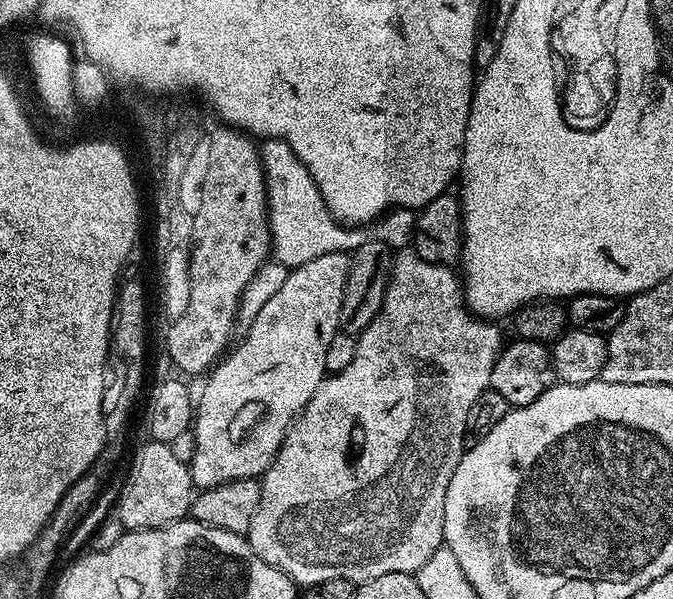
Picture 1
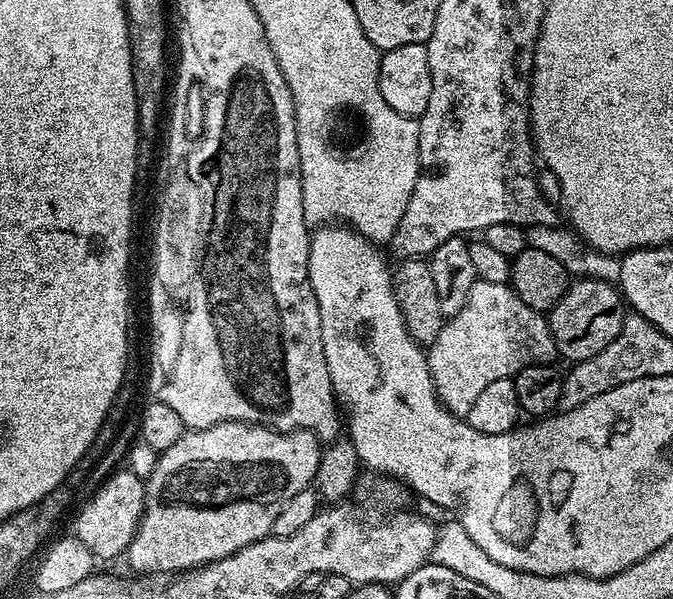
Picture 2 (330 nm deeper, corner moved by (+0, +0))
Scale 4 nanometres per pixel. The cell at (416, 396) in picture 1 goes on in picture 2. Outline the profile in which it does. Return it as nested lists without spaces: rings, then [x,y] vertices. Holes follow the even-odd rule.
[[[477,280],[474,286],[470,286],[470,294],[466,294],[466,306],[462,306],[458,314],[445,319],[438,338],[427,345],[426,355],[432,375],[432,388],[440,395],[437,396],[439,403],[455,416],[467,418],[470,406],[474,406],[478,394],[482,394],[490,382],[498,382],[498,378],[513,379],[519,372],[526,370],[526,366],[552,364],[558,353],[545,313],[526,306],[526,302],[522,302],[522,298],[518,298],[518,294],[508,284]]]

